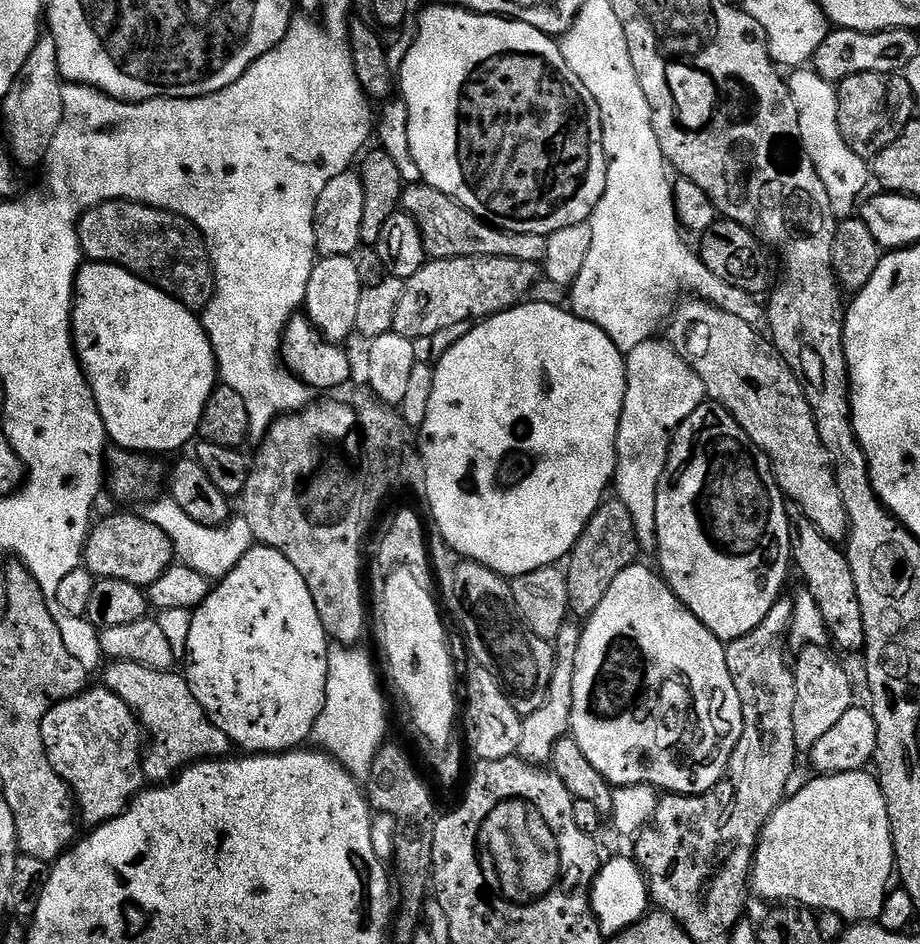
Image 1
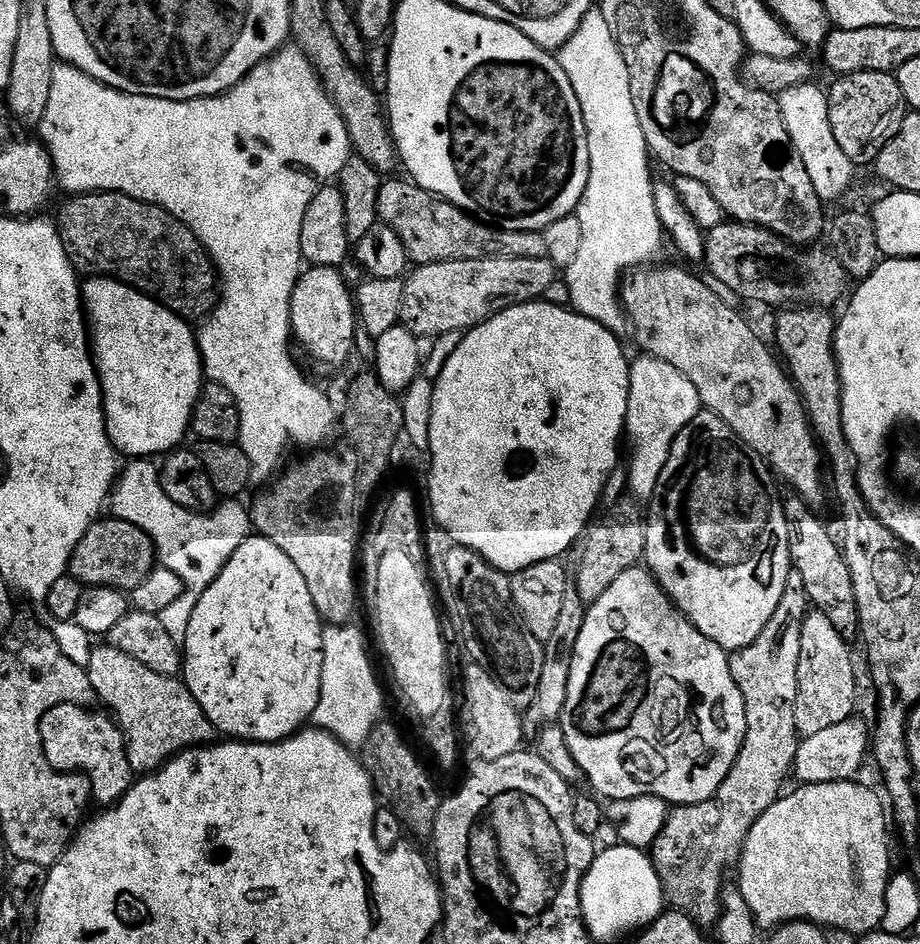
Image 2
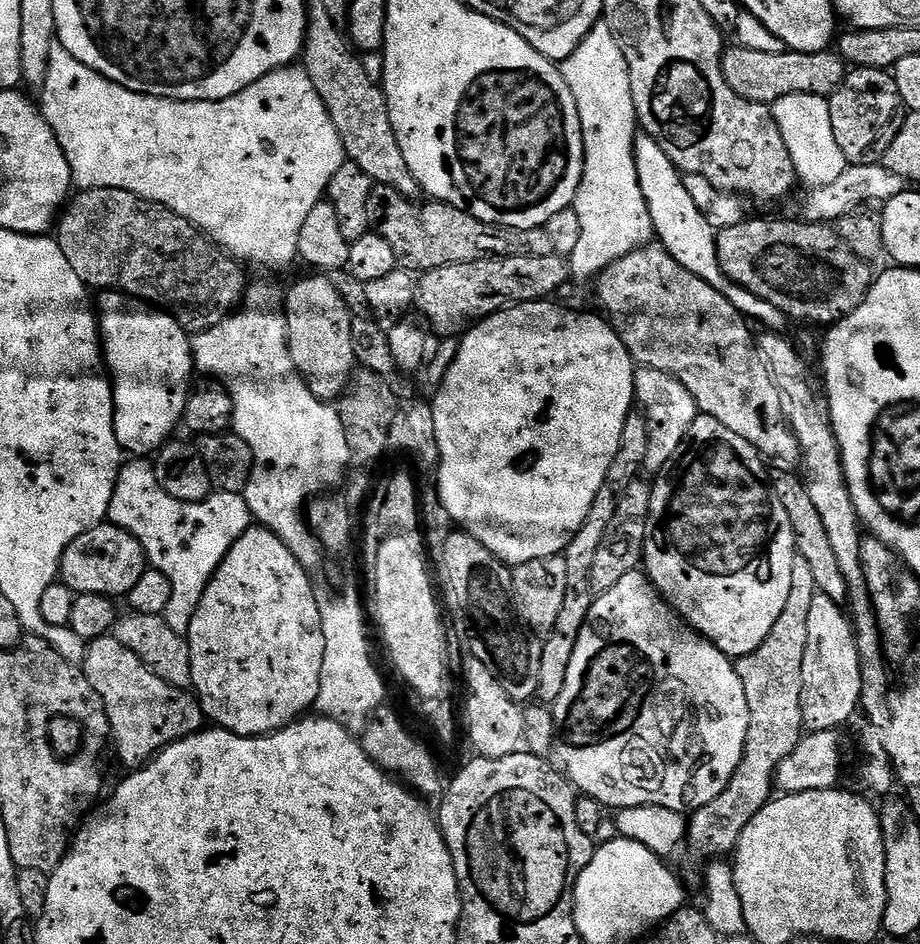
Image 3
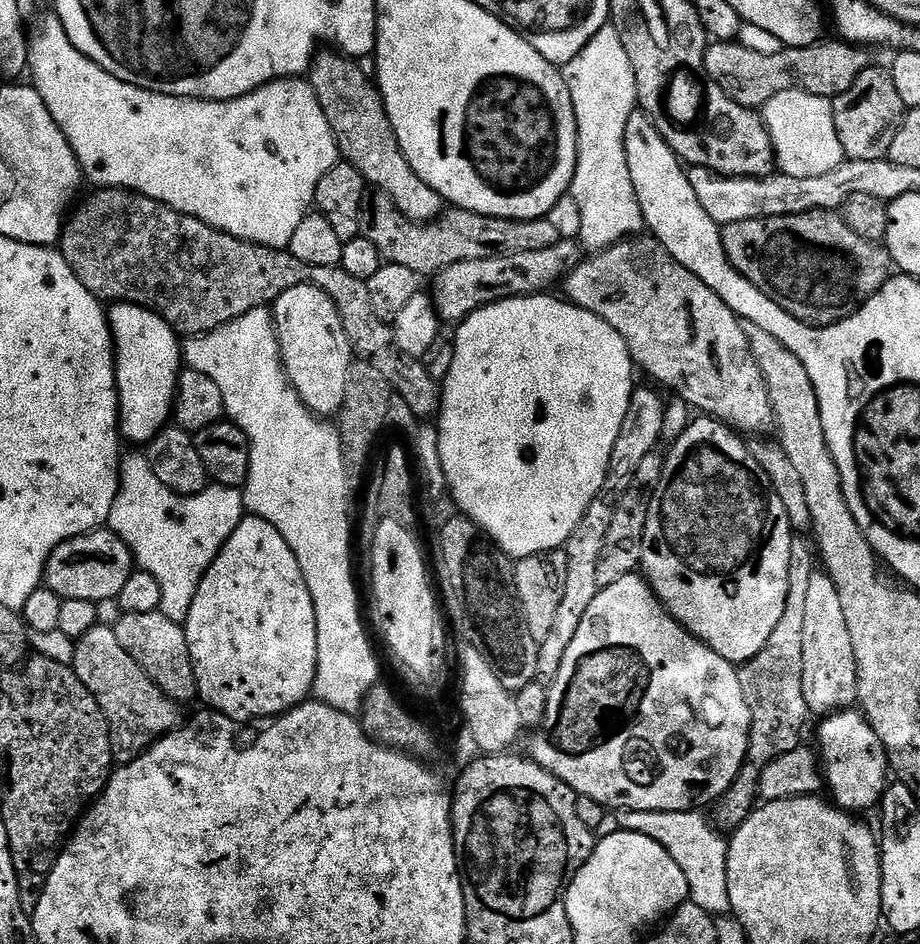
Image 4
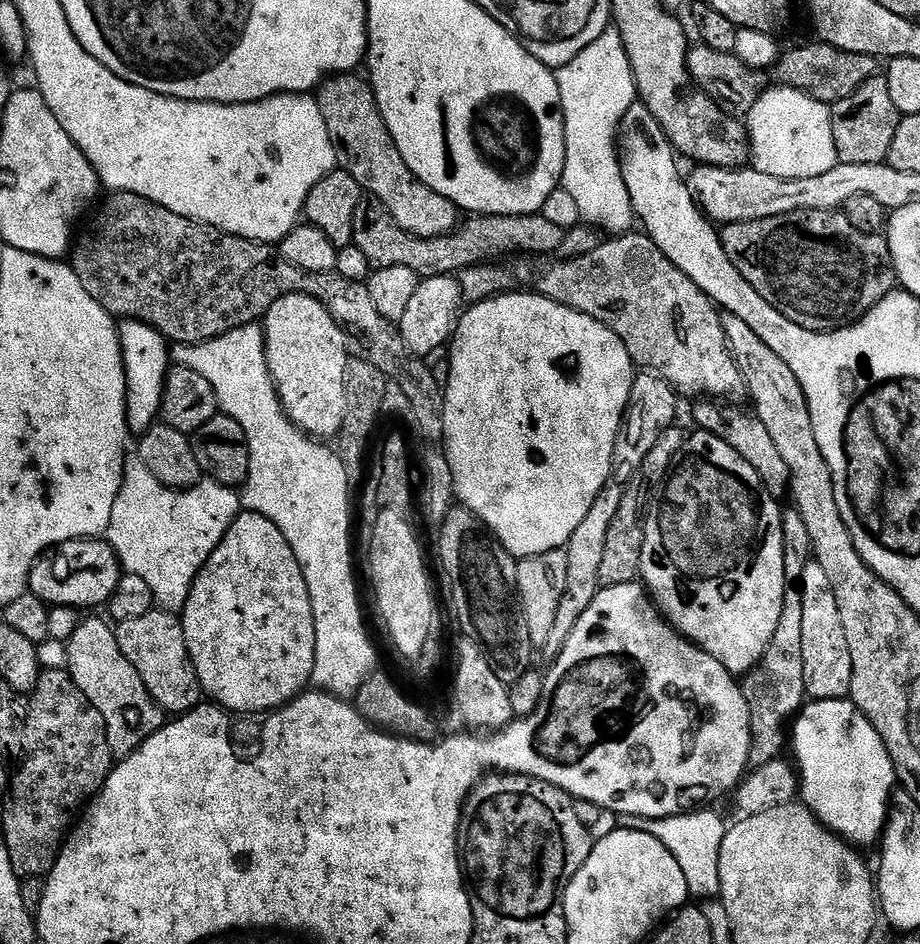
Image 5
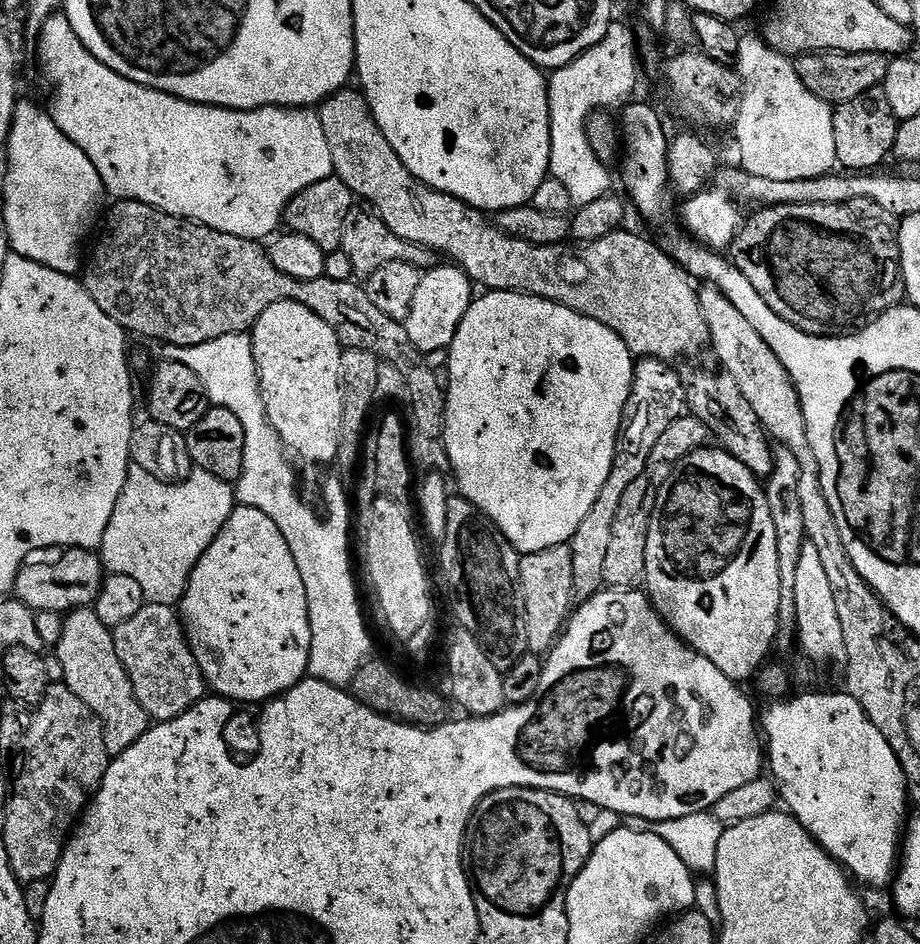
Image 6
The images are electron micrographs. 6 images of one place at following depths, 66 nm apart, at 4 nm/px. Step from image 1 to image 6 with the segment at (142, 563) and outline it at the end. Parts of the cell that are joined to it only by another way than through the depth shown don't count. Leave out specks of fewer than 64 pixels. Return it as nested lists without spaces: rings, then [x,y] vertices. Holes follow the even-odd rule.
[[[43,548],[26,554],[18,570],[15,599],[20,600],[33,612],[50,610],[67,614],[75,608],[95,605],[100,588],[104,584],[104,561],[90,548]]]

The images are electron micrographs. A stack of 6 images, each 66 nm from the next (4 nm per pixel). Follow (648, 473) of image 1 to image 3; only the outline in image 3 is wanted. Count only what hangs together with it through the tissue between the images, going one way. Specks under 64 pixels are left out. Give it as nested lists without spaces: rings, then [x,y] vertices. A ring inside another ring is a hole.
[[[641,367],[636,374],[636,398],[635,403],[642,413],[644,422],[648,427],[648,441],[644,458],[643,471],[649,474],[661,472],[666,462],[678,450],[686,430],[698,415],[698,409],[694,398],[678,378],[670,374],[662,374],[662,370]]]

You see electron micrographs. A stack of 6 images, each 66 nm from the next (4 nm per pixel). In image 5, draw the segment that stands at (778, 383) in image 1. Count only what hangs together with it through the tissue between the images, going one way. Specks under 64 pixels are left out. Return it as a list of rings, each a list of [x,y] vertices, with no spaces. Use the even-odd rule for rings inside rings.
[[[646,234],[634,235],[613,235],[601,242],[598,250],[590,250],[590,254],[582,254],[573,260],[556,258],[560,260],[541,263],[544,265],[536,272],[535,291],[614,330],[614,334],[622,338],[622,346],[626,346],[633,365],[640,370],[655,372],[672,385],[681,397],[739,401],[739,396],[745,395],[746,385],[744,375],[740,373],[740,367],[736,365],[728,346],[721,309],[713,304],[706,293],[698,290],[698,286],[694,286],[694,282],[690,282],[690,278],[686,278],[686,274],[682,274],[682,270],[678,270],[678,266],[674,266],[666,254],[662,254],[662,250],[658,250],[652,239]]]

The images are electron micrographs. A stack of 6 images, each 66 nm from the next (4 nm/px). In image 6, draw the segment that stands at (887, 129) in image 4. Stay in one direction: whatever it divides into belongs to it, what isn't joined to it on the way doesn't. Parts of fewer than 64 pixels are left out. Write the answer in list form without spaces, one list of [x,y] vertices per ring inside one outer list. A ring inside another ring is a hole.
[[[883,87],[866,90],[866,94],[850,98],[850,102],[835,105],[832,117],[836,163],[841,169],[848,168],[844,170],[852,174],[864,174],[869,170],[879,169],[876,167],[887,156],[893,155],[898,121],[894,110],[890,110],[890,102],[886,99]]]

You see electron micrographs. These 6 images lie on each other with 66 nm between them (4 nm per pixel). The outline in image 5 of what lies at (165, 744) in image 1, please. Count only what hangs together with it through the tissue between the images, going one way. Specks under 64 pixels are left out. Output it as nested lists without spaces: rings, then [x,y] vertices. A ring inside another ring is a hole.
[[[81,619],[74,634],[66,641],[66,670],[72,675],[72,681],[78,686],[78,690],[82,690],[82,694],[86,694],[86,698],[90,698],[90,702],[98,709],[98,714],[102,714],[102,722],[106,722],[106,738],[113,757],[123,758],[138,750],[138,746],[142,746],[146,738],[150,738],[159,728],[164,727],[166,713],[156,705],[142,678],[138,678],[138,670],[130,666],[130,658],[122,654],[113,625],[107,619],[104,620]]]

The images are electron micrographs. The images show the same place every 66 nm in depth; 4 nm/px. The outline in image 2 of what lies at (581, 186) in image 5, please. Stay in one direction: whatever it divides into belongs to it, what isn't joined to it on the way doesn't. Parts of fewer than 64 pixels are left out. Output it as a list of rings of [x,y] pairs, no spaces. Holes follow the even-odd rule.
[[[599,7],[591,8],[582,18],[576,33],[558,49],[558,59],[562,70],[566,70],[570,78],[570,86],[574,86],[574,94],[578,94],[590,146],[590,178],[576,211],[582,223],[582,241],[578,246],[577,257],[564,270],[570,298],[568,302],[573,311],[598,321],[604,328],[622,336],[628,330],[627,317],[619,296],[622,275],[627,270],[657,261],[654,259],[661,252],[664,239],[661,219],[654,202],[656,184],[652,180],[652,168],[648,165],[650,153],[646,134],[642,134],[642,122],[638,122],[638,110],[630,90],[630,70],[624,61],[620,44],[610,30],[610,22],[606,22]]]

